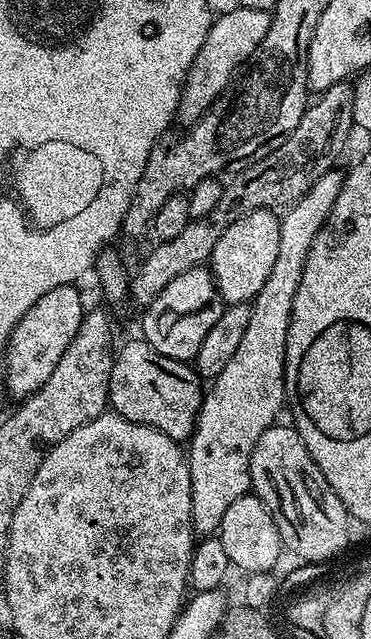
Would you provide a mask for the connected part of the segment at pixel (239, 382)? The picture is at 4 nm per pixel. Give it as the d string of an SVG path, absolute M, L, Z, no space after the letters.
M333 167L328 170L302 195L283 210L280 217L280 234L278 235L278 256L274 258L274 267L270 270L270 279L258 291L256 300L251 302L252 314L250 324L246 326L246 335L242 335L242 343L238 351L230 358L230 363L207 386L204 402L200 404L200 414L196 416L196 426L186 445L188 470L190 471L190 515L192 516L192 532L196 535L212 535L219 530L226 511L237 499L249 496L252 488L250 473L250 457L254 445L267 428L277 424L276 417L286 405L284 396L284 356L286 355L286 335L292 318L294 295L298 295L298 283L302 283L302 271L306 267L306 259L310 255L310 247L318 235L318 231L328 222L334 203L338 203L338 191L342 191L346 173L342 168Z

